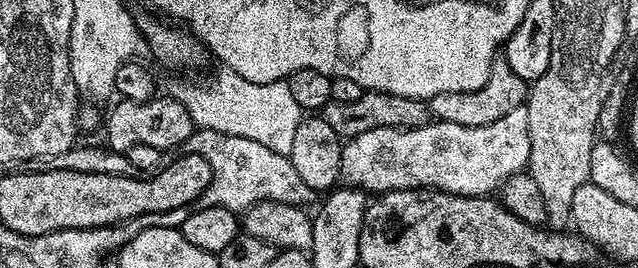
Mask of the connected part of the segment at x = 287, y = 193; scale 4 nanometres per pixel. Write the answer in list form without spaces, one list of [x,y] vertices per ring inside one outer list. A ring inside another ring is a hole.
[[[198,129],[197,132],[204,135],[206,139],[210,137],[210,141],[218,141],[218,167],[222,169],[222,173],[220,173],[220,197],[218,197],[220,207],[241,214],[264,200],[301,206],[306,203],[302,201],[312,197],[312,191],[306,186],[304,179],[300,179],[300,175],[296,175],[296,167],[292,167],[287,154],[272,151],[268,147],[264,147],[264,143],[256,143],[253,139],[244,139],[240,135],[224,135],[220,131],[212,131],[211,129]]]

